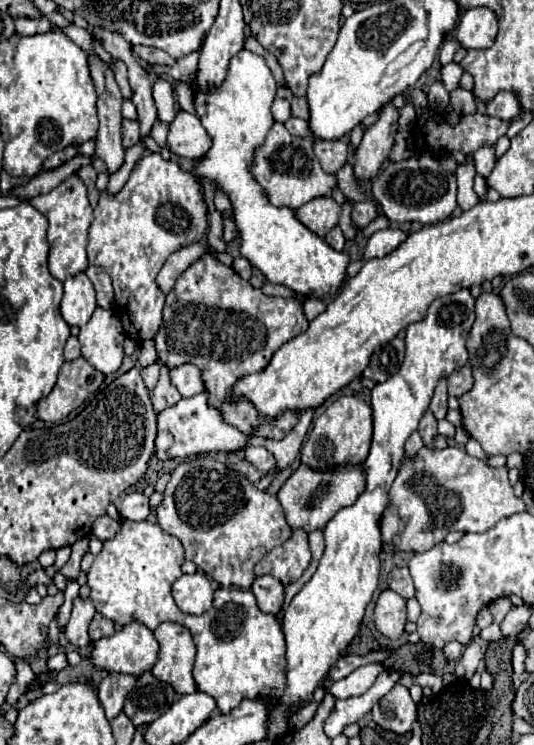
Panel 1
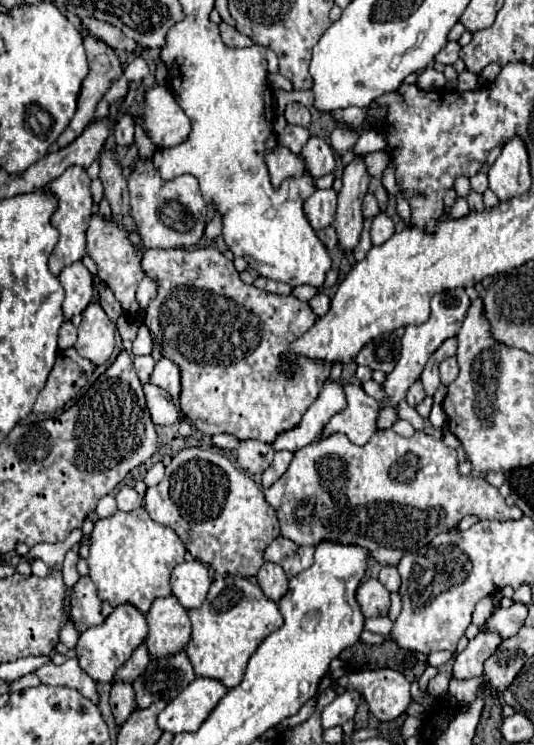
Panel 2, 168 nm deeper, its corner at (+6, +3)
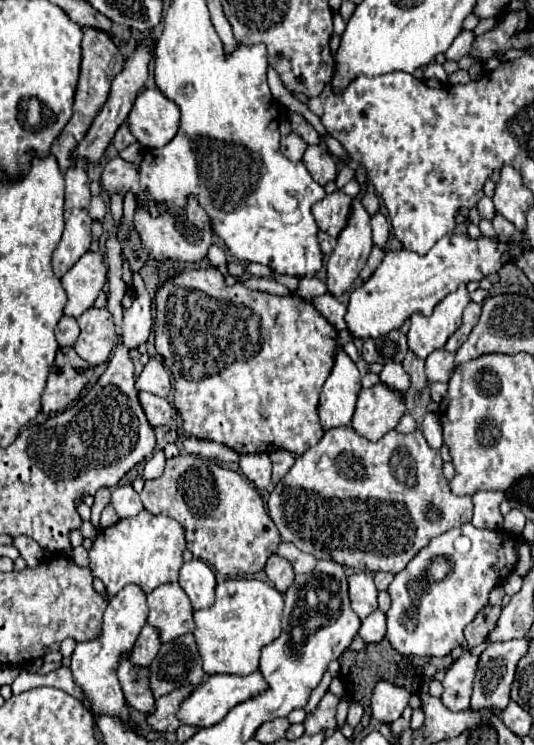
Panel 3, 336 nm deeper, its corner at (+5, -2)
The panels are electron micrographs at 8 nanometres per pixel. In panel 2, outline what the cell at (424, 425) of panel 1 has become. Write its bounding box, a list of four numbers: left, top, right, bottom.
[407,381,425,407]

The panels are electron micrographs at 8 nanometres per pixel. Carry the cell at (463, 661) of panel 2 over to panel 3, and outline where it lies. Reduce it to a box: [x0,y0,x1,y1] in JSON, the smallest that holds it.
[442,652,478,710]

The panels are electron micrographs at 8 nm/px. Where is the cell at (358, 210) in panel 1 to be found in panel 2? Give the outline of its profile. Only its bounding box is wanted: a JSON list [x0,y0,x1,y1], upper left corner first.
[363,193,379,217]

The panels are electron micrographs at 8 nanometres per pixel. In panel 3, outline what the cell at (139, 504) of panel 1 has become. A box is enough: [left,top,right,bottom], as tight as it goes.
[112,484,144,518]

